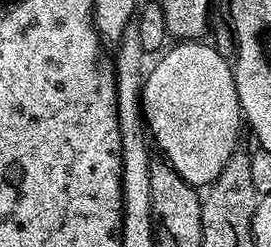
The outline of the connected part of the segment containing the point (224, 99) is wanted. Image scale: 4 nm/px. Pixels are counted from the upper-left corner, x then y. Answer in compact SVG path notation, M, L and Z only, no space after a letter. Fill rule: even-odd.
M206 41L175 42L167 46L157 59L158 64L151 71L149 68L142 85L142 114L148 124L149 138L157 150L158 147L162 150L159 151L161 158L180 178L188 181L191 187L206 189L216 181L228 159L239 150L238 134L244 131L231 60Z

